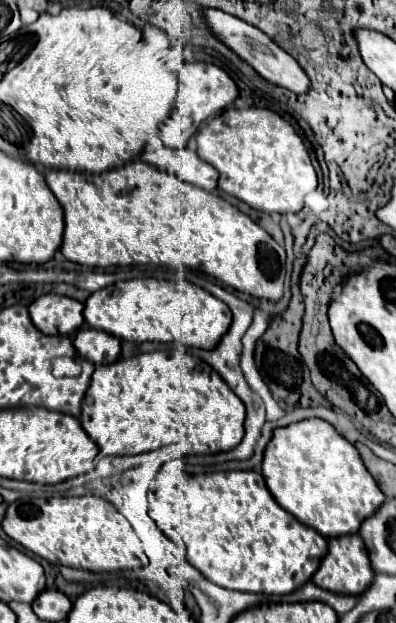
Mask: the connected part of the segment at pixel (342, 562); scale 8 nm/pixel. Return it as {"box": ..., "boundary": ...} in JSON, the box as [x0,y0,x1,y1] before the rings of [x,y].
{"box":[313,535,375,597],"boundary":[[[343,535],[343,537],[329,539],[329,553],[323,557],[319,571],[313,575],[313,583],[317,587],[337,595],[353,595],[353,597],[367,591],[373,579],[375,579],[375,571],[371,567],[365,543],[359,535]]]}

